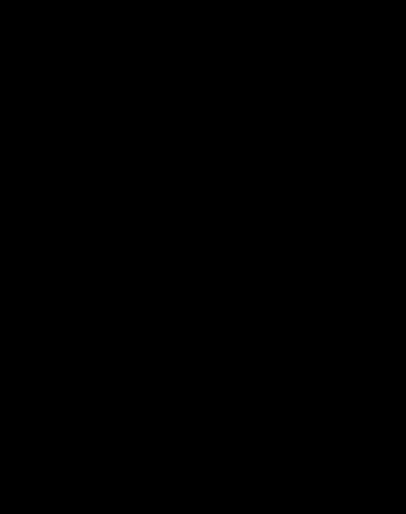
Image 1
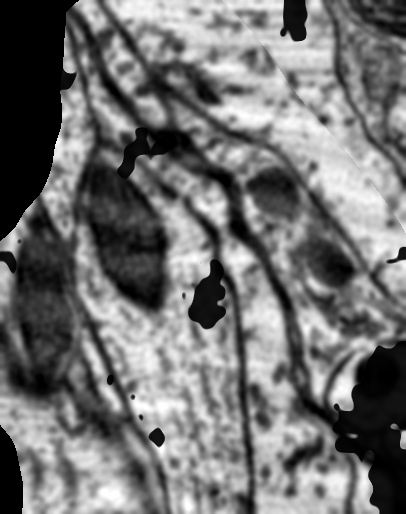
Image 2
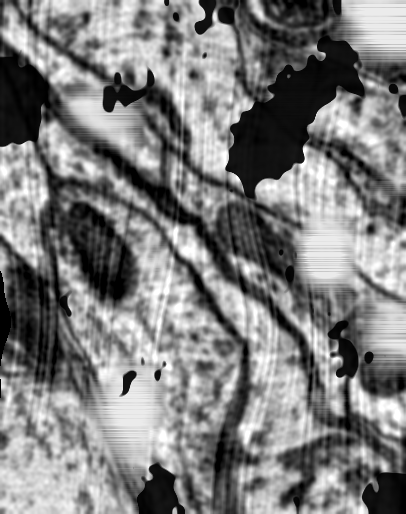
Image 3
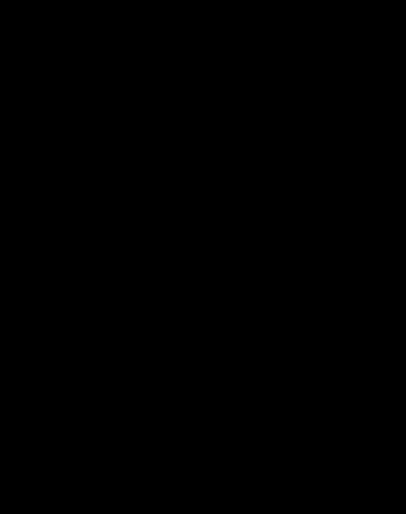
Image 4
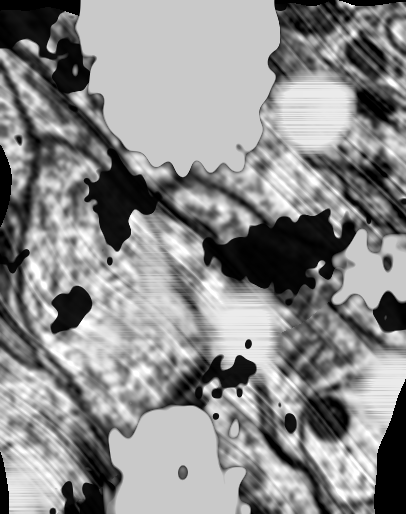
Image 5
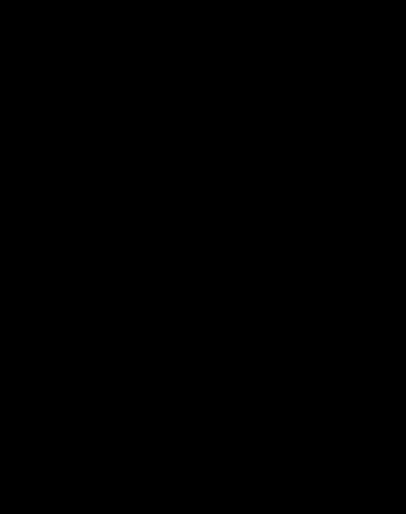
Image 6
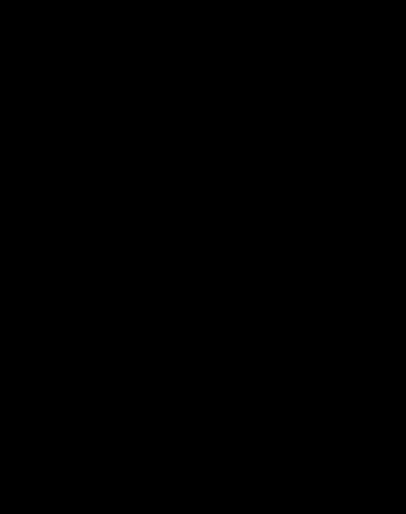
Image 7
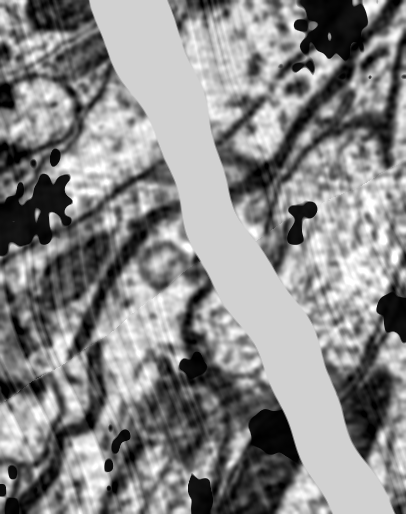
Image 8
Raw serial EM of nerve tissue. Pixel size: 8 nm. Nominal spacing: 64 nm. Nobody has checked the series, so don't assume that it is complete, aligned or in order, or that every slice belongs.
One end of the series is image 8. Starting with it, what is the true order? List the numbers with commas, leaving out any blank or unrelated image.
8, 5, 3, 2

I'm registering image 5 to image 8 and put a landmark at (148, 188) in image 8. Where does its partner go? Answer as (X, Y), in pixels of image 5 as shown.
(214, 202)

